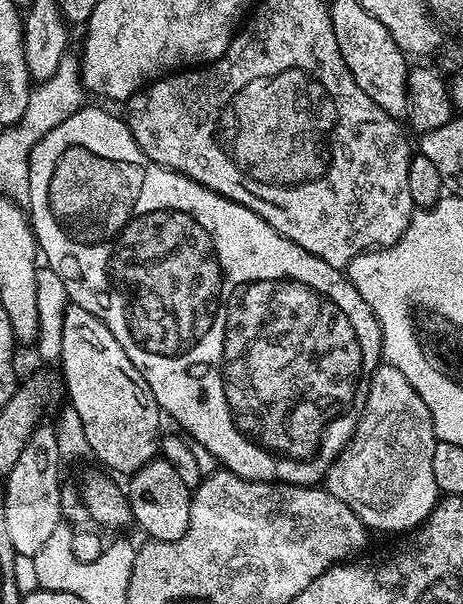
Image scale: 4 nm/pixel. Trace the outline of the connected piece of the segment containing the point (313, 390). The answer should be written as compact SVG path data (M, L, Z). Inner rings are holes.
M89 105L68 116L34 146L30 155L28 218L34 228L41 258L45 266L51 267L60 281L64 281L69 302L75 307L88 309L88 313L100 317L100 321L112 329L112 337L120 341L132 365L136 365L144 381L148 381L148 389L152 389L159 408L165 414L167 411L191 440L200 442L214 454L225 470L255 481L318 485L325 480L326 472L354 436L368 397L370 378L383 358L382 327L376 321L373 309L339 268L328 265L320 257L276 233L276 229L252 213L252 209L217 195L187 175L151 163L119 116L117 119Z

